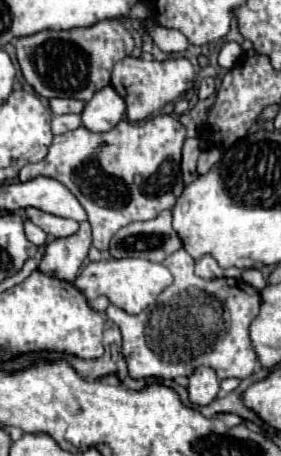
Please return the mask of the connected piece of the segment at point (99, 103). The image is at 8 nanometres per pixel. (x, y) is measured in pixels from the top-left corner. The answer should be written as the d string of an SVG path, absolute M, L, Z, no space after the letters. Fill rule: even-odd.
M108 85L106 89L94 93L94 97L84 105L80 117L86 129L94 133L104 133L116 127L118 121L124 117L124 113L126 113L124 99L114 91L112 85Z

